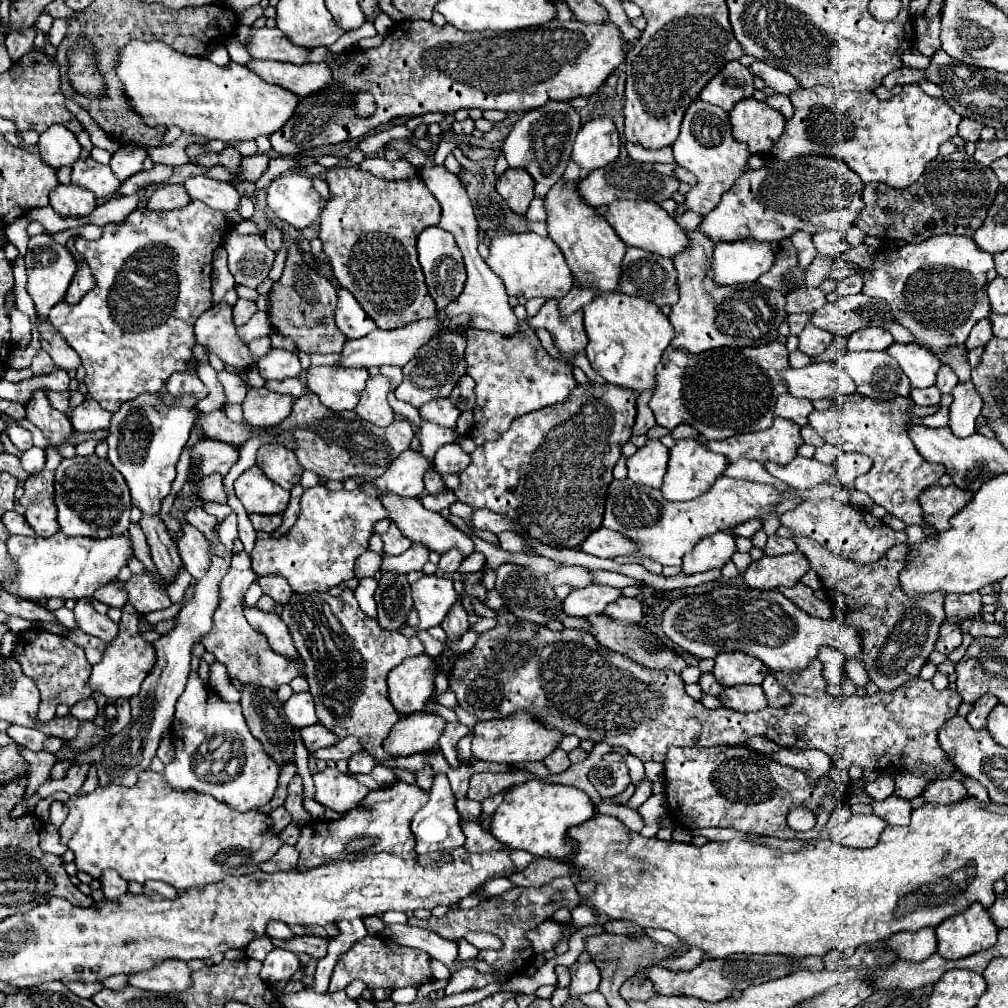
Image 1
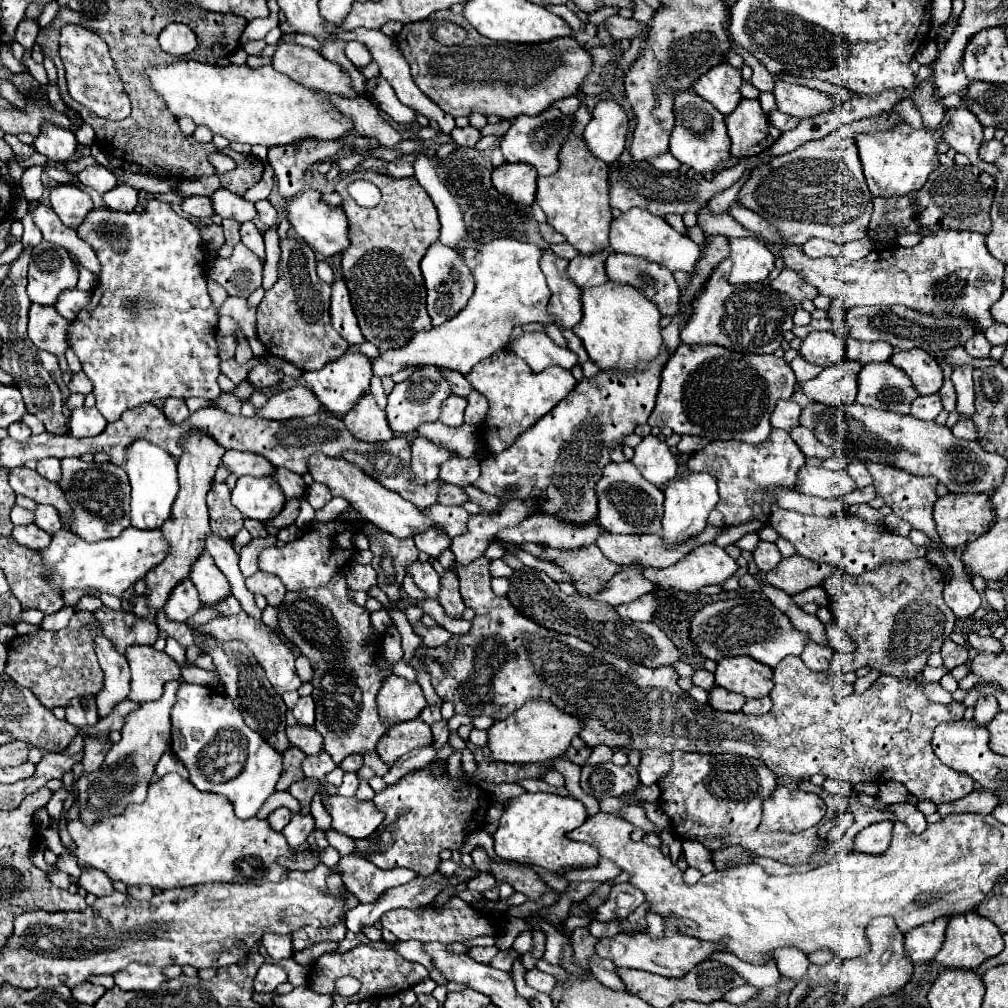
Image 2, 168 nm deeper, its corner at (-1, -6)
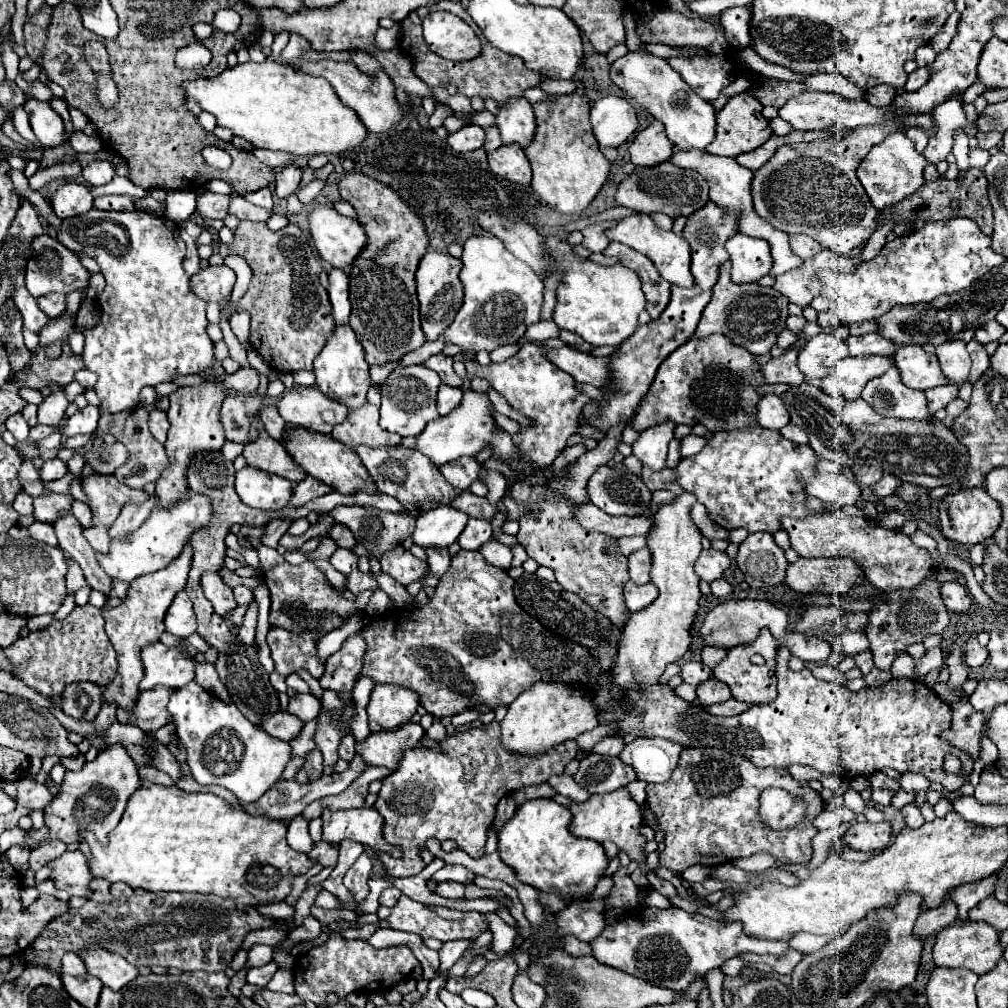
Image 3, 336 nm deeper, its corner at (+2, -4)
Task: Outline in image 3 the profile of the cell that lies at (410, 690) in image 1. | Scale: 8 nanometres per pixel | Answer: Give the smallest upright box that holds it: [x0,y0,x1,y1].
[368,685,418,731]

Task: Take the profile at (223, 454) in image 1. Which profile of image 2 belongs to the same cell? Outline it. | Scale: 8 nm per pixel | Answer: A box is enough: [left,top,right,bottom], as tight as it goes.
[223,451,277,477]

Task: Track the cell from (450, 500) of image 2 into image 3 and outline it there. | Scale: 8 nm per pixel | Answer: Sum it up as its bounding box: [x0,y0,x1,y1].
[450,491,494,519]

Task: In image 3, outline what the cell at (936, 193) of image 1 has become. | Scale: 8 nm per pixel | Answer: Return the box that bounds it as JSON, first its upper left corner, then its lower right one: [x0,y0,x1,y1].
[878,169,992,235]

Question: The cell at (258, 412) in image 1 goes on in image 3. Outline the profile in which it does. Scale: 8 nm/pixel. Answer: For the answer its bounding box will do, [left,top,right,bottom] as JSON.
[276,387,348,435]

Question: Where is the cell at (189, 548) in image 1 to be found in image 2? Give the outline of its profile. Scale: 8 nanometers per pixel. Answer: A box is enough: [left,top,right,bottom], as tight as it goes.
[191,553,231,605]

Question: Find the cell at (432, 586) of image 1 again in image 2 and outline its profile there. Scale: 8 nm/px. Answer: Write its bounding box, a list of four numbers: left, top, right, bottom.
[405,561,441,599]

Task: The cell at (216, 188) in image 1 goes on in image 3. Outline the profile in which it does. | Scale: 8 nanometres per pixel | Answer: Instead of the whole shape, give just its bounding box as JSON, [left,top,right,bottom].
[228,195,272,221]

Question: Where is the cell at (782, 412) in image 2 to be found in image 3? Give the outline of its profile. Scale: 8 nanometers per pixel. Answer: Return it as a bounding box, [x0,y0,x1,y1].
[758,395,790,429]

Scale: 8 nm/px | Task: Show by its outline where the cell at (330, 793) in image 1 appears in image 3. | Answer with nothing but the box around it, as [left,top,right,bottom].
[322,807,400,857]

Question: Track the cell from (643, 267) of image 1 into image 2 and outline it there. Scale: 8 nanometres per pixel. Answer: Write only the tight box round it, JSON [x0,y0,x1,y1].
[605,253,681,317]

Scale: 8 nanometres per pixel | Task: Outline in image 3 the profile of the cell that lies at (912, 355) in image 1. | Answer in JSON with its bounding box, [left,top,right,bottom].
[894,345,948,391]

